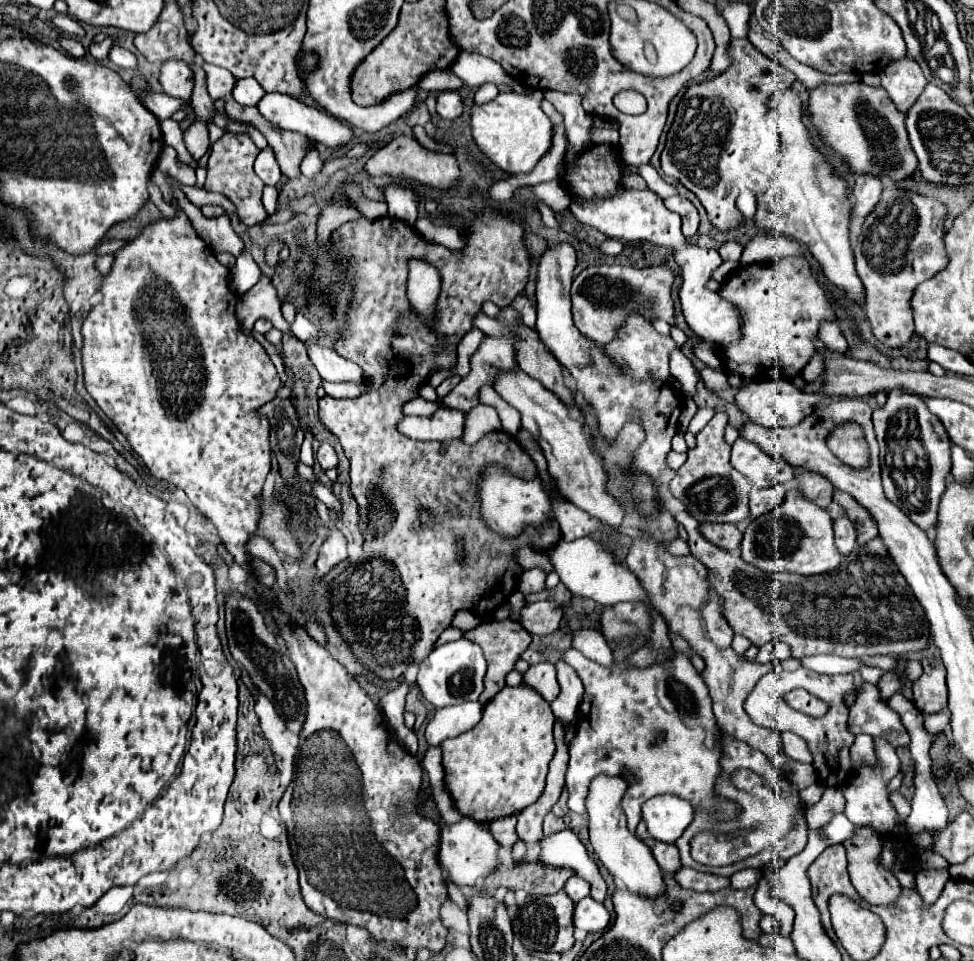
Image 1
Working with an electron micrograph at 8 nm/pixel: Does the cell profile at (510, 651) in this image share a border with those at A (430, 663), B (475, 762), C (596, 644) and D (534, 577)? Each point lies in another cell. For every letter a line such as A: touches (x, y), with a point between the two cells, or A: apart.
A: touches (484, 658)
B: touches (494, 696)
C: apart
D: apart

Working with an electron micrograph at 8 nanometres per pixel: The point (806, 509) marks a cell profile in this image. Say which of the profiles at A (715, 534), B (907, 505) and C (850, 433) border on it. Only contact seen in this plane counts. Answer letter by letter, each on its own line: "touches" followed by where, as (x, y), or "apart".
A: touches (741, 541)
B: apart
C: apart

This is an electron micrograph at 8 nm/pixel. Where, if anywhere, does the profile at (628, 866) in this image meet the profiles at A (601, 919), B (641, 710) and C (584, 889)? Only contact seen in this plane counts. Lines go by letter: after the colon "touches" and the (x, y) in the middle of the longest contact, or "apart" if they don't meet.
A: apart
B: touches (619, 798)
C: apart

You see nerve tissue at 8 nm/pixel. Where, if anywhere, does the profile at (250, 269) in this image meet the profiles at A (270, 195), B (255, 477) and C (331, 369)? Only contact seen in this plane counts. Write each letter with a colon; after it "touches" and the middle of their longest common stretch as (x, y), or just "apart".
A: apart
B: touches (230, 285)
C: apart

